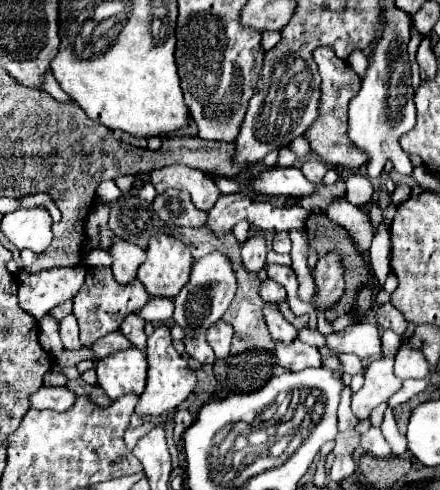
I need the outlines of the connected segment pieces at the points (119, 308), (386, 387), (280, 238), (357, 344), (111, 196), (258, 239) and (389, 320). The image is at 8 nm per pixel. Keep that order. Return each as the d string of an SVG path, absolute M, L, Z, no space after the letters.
M87 268L85 282L83 282L81 290L77 292L77 296L73 298L73 316L77 318L77 324L79 324L81 344L91 346L99 338L119 330L125 316L139 312L147 302L149 302L149 296L147 296L143 284L139 284L139 280L133 280L133 284L121 286L113 278L111 268Z
M383 356L367 366L363 388L353 394L351 410L359 420L369 418L371 410L389 400L401 388L401 380L393 374L393 356Z
M279 232L275 238L273 238L273 250L277 254L289 254L291 250L291 238L287 232Z
M357 322L343 332L327 336L327 346L339 352L353 352L359 358L373 358L383 350L379 326L365 322Z
M105 180L105 182L99 184L96 196L103 202L115 202L121 196L121 190L115 186L113 180Z
M255 234L251 238L247 238L241 244L241 256L243 256L243 266L249 272L259 272L267 260L267 244L265 238L261 234Z
M383 304L381 308L379 308L379 312L377 312L377 324L381 326L381 328L391 328L391 330L395 330L397 334L405 334L407 330L409 330L409 322L403 318L403 314L401 312L397 312L391 304Z

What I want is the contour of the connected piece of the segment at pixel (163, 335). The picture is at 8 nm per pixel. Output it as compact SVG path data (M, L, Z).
M167 326L155 328L155 332L147 340L147 350L145 352L147 352L147 362L149 362L149 376L147 376L147 388L145 388L145 392L141 394L141 398L139 398L137 406L135 406L135 414L139 418L161 416L165 412L175 410L181 402L187 400L187 396L193 392L193 388L197 384L195 372L189 370L187 362L173 348Z

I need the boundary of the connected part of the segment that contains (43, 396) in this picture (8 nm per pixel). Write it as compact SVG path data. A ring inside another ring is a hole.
M43 386L31 396L31 408L39 410L57 410L57 412L67 412L75 404L75 392L69 388L53 388L53 386Z

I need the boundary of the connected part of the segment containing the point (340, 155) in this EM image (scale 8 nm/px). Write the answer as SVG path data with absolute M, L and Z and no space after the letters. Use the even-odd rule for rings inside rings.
M321 46L315 50L315 62L319 66L319 74L323 78L323 96L321 96L321 114L319 114L319 120L315 124L311 124L311 128L305 132L305 136L309 138L311 142L311 150L323 160L323 162L329 162L329 164L339 164L339 168L361 168L361 164L365 166L367 164L367 154L357 148L349 136L347 136L347 126L349 126L349 114L347 114L347 108L349 108L349 100L359 92L361 88L361 78L355 74L355 70L343 62L341 58L335 56L335 52L327 46Z

